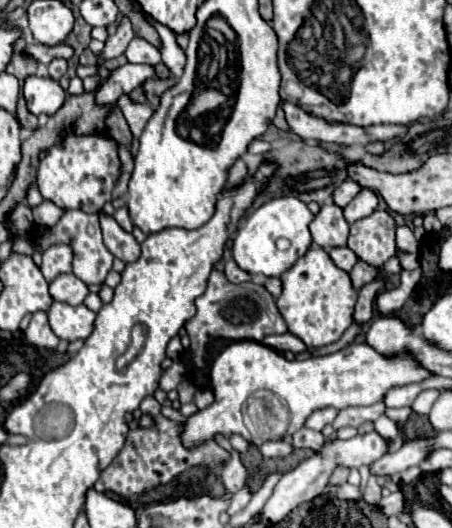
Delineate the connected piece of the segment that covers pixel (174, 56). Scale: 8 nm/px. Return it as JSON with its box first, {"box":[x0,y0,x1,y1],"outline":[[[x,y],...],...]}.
{"box":[154,24,186,78],"outline":[[[154,24],[158,34],[160,34],[160,40],[162,40],[162,46],[160,46],[160,52],[162,52],[162,62],[170,68],[170,72],[180,78],[182,76],[182,70],[184,70],[184,64],[186,64],[186,54],[184,50],[178,46],[176,42],[176,34],[162,26],[162,24]]]}

